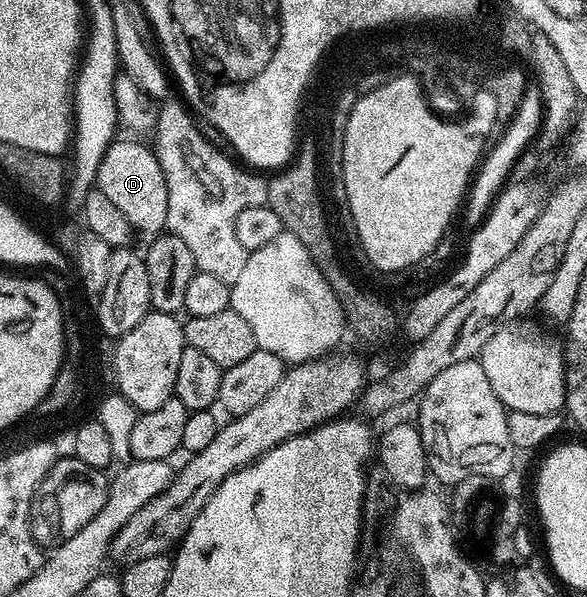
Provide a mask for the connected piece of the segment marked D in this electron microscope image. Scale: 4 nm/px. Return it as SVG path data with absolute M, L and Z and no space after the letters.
M115 138L110 148L104 153L98 170L96 190L105 193L117 205L120 213L124 213L124 217L128 217L128 221L133 225L135 232L147 231L147 236L153 237L166 231L166 222L168 221L168 181L164 181L164 169L160 169L160 161L154 155L153 150L147 144L145 147L142 144L145 142L139 141L137 138L125 138Z

